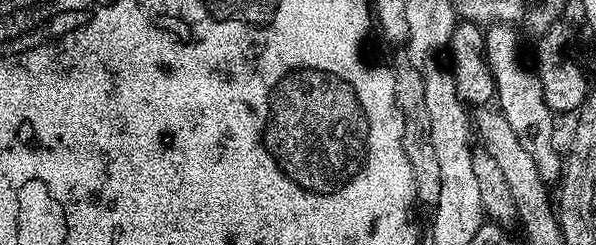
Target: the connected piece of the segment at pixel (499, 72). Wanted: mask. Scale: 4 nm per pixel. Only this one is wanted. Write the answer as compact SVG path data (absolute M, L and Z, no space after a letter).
M490 24L485 27L486 63L494 77L496 91L496 106L502 111L504 120L516 132L520 144L528 151L528 156L536 160L538 175L547 184L554 184L562 177L564 165L563 155L558 154L554 147L554 118L555 111L548 108L544 100L544 88L540 88L540 80L533 69L530 70L522 63L522 50L518 47L518 34L510 24Z

